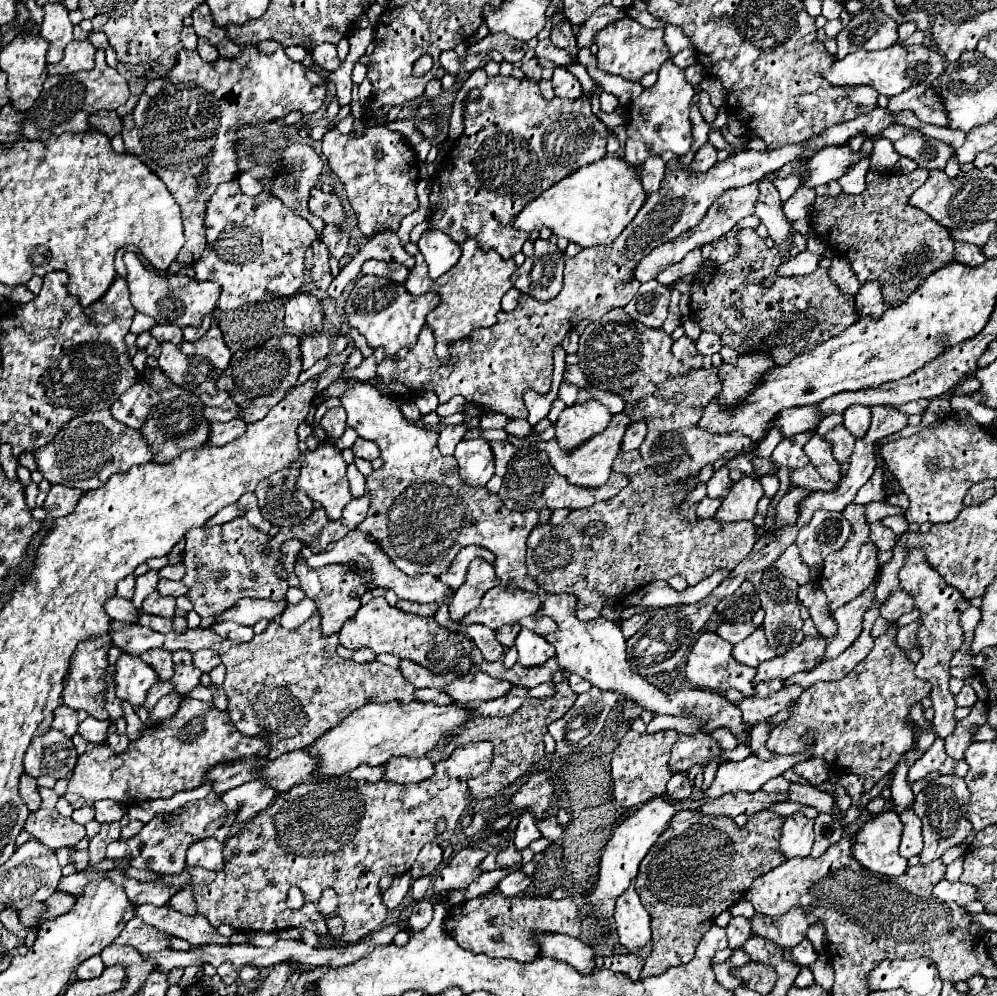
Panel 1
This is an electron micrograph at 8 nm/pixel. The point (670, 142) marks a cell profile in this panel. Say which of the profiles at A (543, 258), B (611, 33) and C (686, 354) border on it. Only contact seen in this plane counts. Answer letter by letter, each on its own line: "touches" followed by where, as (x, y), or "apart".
A: apart
B: touches (662, 64)
C: apart

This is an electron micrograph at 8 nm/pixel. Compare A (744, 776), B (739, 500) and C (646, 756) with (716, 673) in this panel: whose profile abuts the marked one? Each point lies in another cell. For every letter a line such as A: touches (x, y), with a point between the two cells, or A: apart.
A: apart
B: apart
C: apart

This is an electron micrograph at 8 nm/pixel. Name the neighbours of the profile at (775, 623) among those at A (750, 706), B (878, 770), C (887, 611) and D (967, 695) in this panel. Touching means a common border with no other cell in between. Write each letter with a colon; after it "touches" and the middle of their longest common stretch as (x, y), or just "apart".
A: apart
B: apart
C: apart
D: apart

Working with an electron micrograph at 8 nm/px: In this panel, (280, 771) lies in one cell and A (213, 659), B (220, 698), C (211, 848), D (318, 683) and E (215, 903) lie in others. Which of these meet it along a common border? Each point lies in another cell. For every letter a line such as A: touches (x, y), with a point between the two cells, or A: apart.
A: apart
B: apart
C: apart
D: touches (287, 752)
E: touches (296, 784)

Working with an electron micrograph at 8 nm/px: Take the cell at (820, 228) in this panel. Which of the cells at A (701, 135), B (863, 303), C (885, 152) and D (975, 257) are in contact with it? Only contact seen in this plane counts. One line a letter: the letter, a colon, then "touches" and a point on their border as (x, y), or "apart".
A: apart
B: touches (880, 289)
C: touches (880, 172)
D: touches (954, 250)

